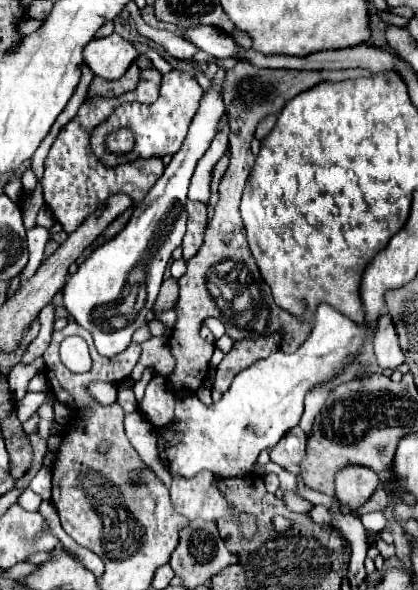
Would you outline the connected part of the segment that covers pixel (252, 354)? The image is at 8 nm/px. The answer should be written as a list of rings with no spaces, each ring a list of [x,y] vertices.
[[[279,331],[271,333],[267,337],[235,341],[235,345],[231,347],[231,351],[225,353],[223,361],[217,367],[217,375],[215,375],[215,385],[213,387],[219,393],[225,393],[229,389],[231,381],[237,377],[237,373],[241,373],[243,369],[247,369],[255,361],[265,359],[271,353],[281,351],[281,341],[283,341],[283,335]]]

